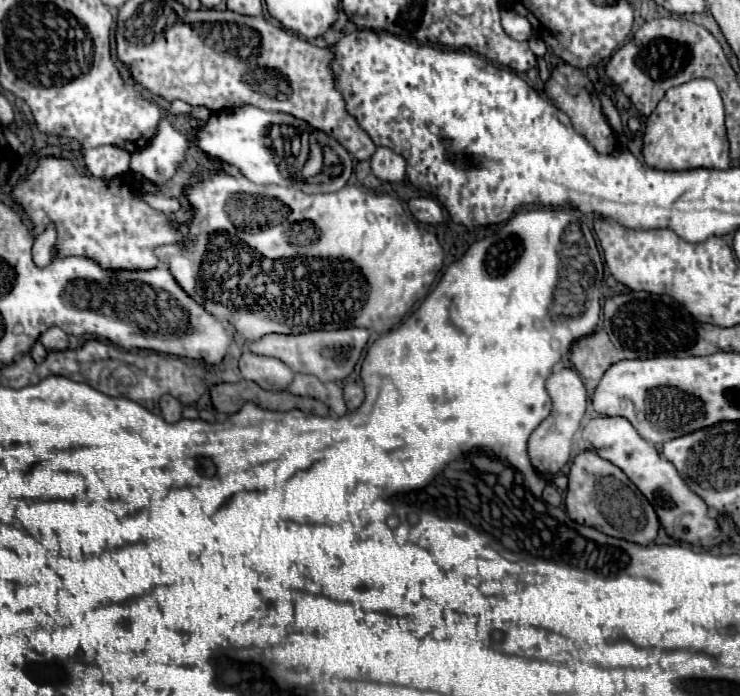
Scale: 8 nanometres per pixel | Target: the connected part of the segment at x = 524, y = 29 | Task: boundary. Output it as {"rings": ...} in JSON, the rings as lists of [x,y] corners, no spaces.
{"rings":[[[505,9],[501,15],[501,25],[505,29],[505,33],[509,33],[509,37],[517,39],[517,41],[527,41],[531,37],[531,25],[525,17],[517,15],[511,9]]]}

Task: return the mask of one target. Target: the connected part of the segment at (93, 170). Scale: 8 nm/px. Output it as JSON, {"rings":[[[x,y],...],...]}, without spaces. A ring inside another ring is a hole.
{"rings":[[[105,145],[105,147],[81,147],[83,161],[87,165],[87,171],[93,177],[101,179],[113,179],[127,171],[129,167],[129,153],[125,149]]]}

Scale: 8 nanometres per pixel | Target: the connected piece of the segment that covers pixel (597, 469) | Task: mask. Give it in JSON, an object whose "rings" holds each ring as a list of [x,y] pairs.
{"rings":[[[583,451],[573,459],[569,469],[569,489],[565,495],[565,509],[569,517],[581,525],[599,529],[605,535],[649,545],[657,537],[659,521],[651,503],[629,481],[629,477],[611,461],[599,457],[595,451]]]}

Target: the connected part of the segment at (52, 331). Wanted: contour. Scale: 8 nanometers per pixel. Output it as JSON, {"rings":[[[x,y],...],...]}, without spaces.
{"rings":[[[49,327],[49,329],[41,335],[39,341],[45,345],[45,349],[53,349],[53,351],[63,351],[63,349],[67,349],[67,345],[69,345],[67,335],[65,335],[59,327]]]}

